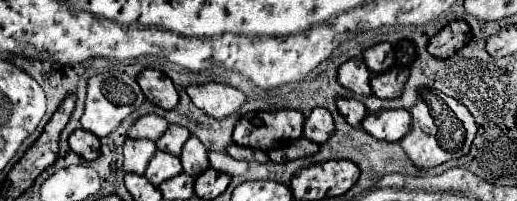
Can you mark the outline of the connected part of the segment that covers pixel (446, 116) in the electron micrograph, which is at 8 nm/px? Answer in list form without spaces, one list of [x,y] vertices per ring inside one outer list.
[[[422,89],[418,93],[416,105],[410,107],[410,113],[412,113],[412,129],[398,143],[416,167],[420,169],[436,167],[450,159],[464,157],[470,151],[470,145],[476,135],[476,123],[470,111],[454,97],[434,93],[432,89]]]

